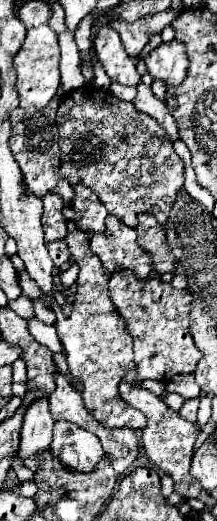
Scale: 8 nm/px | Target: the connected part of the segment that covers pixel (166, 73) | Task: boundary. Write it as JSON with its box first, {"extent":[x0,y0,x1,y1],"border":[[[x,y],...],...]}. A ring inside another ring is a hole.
{"extent":[146,40,188,86],"border":[[[178,40],[162,42],[148,54],[146,66],[152,78],[160,78],[166,86],[176,86],[186,78],[188,72],[186,46]]]}

